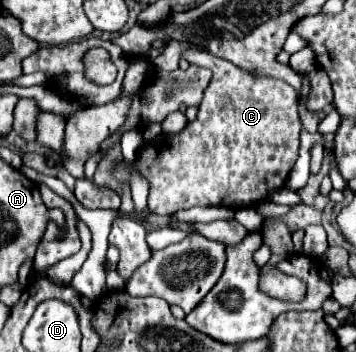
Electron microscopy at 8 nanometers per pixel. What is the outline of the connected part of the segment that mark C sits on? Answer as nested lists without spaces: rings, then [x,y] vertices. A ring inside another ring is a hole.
[[[185,51],[183,57],[189,61],[189,63],[195,63],[195,65],[207,65],[211,71],[213,71],[213,81],[211,85],[207,87],[205,91],[205,97],[203,97],[203,103],[199,105],[199,115],[197,115],[197,121],[189,123],[181,133],[177,135],[161,135],[157,137],[155,141],[147,141],[143,145],[143,149],[139,151],[137,155],[137,169],[149,179],[151,183],[151,191],[149,191],[149,209],[157,215],[173,215],[181,209],[191,209],[191,207],[229,207],[229,209],[245,209],[249,205],[255,205],[259,201],[265,201],[269,197],[271,191],[277,191],[285,185],[295,161],[297,161],[297,155],[299,155],[299,131],[301,131],[301,119],[299,119],[299,99],[297,99],[297,91],[287,85],[283,79],[273,79],[273,77],[265,77],[265,75],[255,75],[255,73],[249,73],[237,65],[233,65],[231,61],[225,61],[221,57],[215,57],[211,53],[199,53],[199,51]]]

